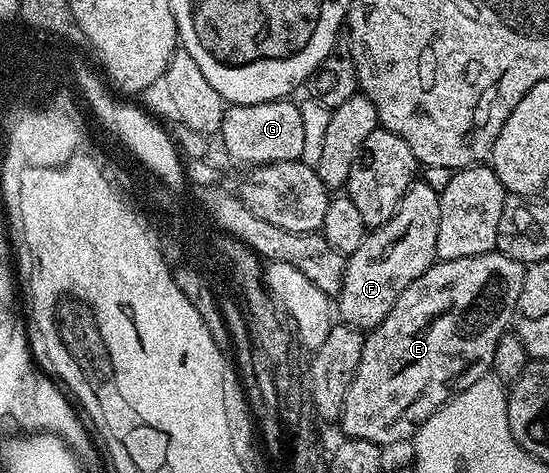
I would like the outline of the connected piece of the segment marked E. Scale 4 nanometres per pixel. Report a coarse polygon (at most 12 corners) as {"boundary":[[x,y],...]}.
{"boundary":[[436,261],[364,337],[338,425],[390,448],[491,370],[524,263]]}

